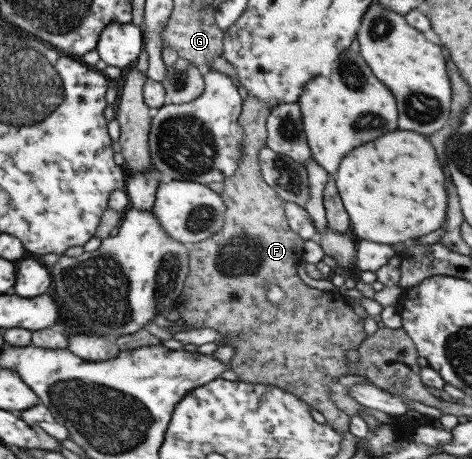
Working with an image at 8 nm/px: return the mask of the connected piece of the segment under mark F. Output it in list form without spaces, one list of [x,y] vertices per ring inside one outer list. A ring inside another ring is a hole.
[[[243,94],[241,113],[237,118],[237,124],[244,132],[242,157],[231,177],[222,181],[223,191],[218,194],[226,206],[224,225],[213,236],[186,245],[188,273],[173,308],[180,313],[181,320],[189,329],[214,329],[221,335],[220,342],[217,342],[219,345],[234,348],[228,369],[236,374],[239,381],[289,391],[321,413],[327,425],[342,438],[349,430],[350,417],[329,399],[329,384],[336,382],[338,376],[348,374],[348,361],[343,354],[347,354],[347,350],[356,350],[366,335],[363,333],[362,319],[353,313],[347,301],[339,297],[336,291],[325,292],[307,287],[297,275],[295,263],[302,258],[304,240],[288,227],[284,200],[263,182],[259,172],[257,153],[266,143],[269,112],[270,108],[261,101]],[[221,266],[233,266],[237,274],[225,274],[219,270]]]

